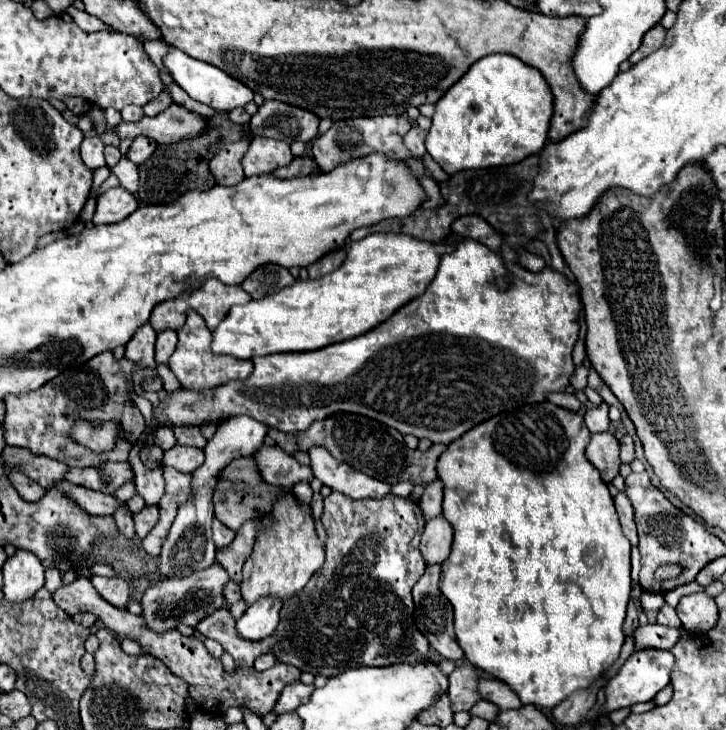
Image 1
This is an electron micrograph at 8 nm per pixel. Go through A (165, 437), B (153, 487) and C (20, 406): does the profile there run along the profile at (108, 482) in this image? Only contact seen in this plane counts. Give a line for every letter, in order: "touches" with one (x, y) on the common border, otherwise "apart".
A: apart
B: touches (132, 469)
C: touches (98, 465)

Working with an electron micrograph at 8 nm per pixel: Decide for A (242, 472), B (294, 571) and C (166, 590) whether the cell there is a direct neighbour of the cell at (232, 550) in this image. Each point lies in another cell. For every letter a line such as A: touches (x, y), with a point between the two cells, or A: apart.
A: touches (243, 523)
B: touches (250, 554)
C: touches (224, 569)

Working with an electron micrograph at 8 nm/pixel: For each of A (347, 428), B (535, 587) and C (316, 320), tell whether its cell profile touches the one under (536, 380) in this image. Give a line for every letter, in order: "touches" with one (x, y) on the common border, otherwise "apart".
A: touches (335, 413)
B: touches (494, 416)
C: touches (368, 330)

